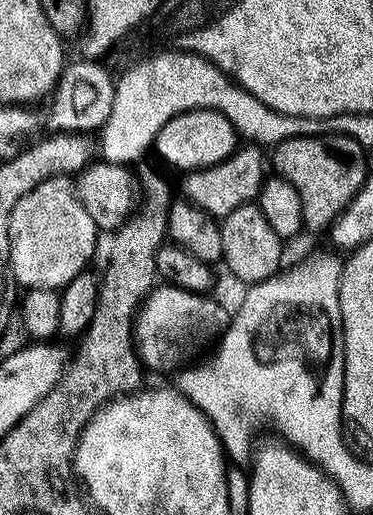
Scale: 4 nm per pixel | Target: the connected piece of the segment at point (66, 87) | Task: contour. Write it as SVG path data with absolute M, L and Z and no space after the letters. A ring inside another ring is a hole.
M87 58L81 59L80 62L68 61L46 103L48 131L102 131L115 103L115 84L116 79L113 74L111 78L110 72L99 62L90 62Z

